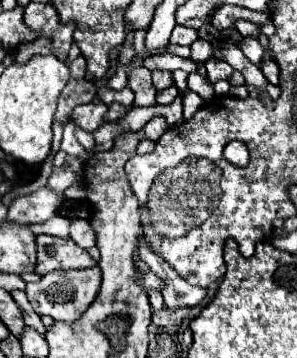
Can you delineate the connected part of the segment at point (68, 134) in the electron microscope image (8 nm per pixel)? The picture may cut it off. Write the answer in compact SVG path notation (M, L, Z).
M67 123L65 129L63 129L63 141L61 141L61 149L71 155L71 157L77 157L81 161L87 161L89 159L89 153L79 145L79 141L75 139L75 125L73 123Z

